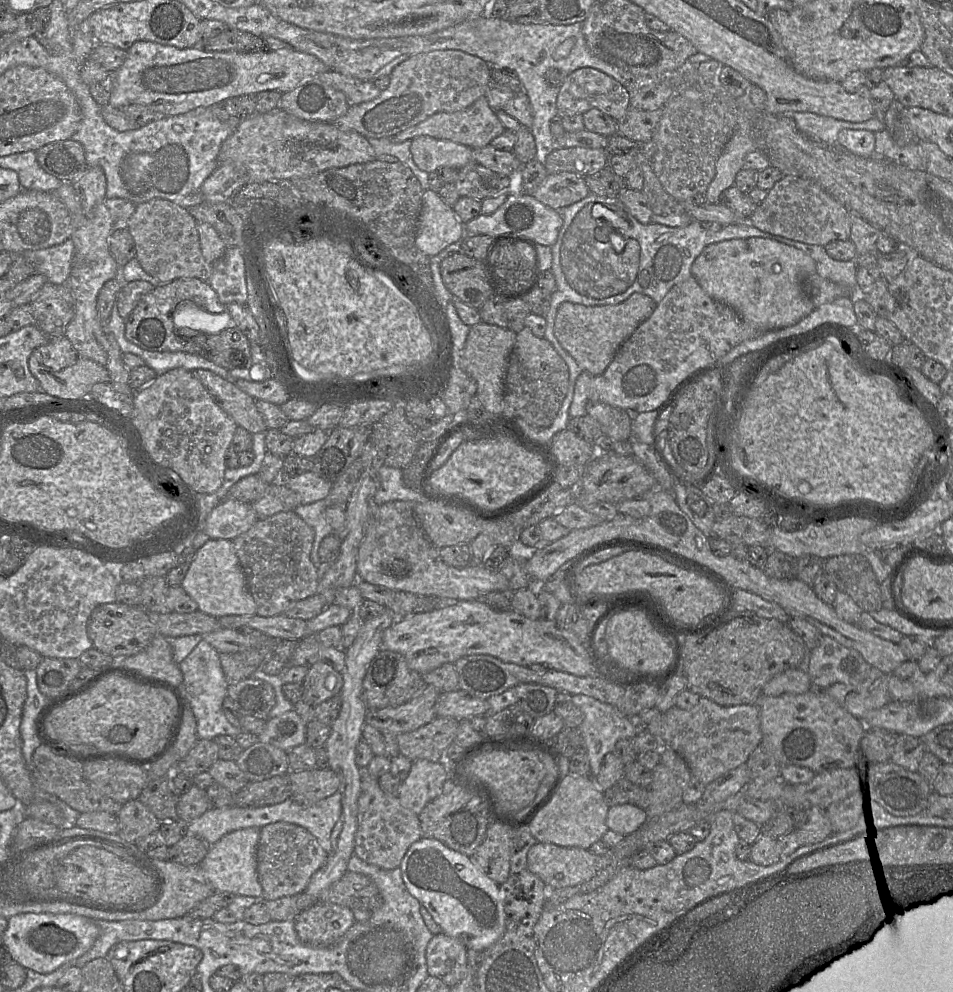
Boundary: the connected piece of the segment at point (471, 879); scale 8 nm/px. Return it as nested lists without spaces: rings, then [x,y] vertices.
[[[422,838],[410,846],[400,865],[410,892],[431,914],[442,932],[461,941],[468,950],[483,952],[496,943],[506,929],[504,900],[496,882],[485,875],[471,857],[453,851],[436,839]]]

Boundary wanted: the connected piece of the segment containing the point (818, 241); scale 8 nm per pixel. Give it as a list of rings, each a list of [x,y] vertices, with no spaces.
[[[782,175],[781,179],[767,191],[765,199],[749,216],[748,224],[769,234],[823,247],[835,240],[848,240],[851,233],[850,211],[842,203],[829,195],[816,182],[792,175]]]

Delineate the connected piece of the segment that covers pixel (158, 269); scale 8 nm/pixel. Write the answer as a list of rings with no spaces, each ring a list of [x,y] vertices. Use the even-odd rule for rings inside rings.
[[[155,198],[136,205],[127,226],[135,243],[135,259],[147,274],[161,283],[180,278],[208,282],[212,265],[202,255],[196,224],[188,209],[166,199]]]

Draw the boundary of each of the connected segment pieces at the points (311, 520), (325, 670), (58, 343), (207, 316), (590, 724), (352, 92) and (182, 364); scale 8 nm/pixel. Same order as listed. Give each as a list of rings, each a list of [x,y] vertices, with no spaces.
[[[319,500],[309,504],[298,505],[293,511],[303,519],[314,531],[314,541],[310,554],[314,565],[320,564],[318,550],[324,537],[335,533],[325,519],[325,510],[328,507],[327,500]]]
[[[318,661],[309,667],[303,682],[302,701],[319,705],[325,700],[340,694],[343,686],[342,674],[331,666]]]
[[[64,335],[49,338],[47,344],[36,348],[32,354],[42,365],[54,371],[72,366],[78,359],[76,350]]]
[[[192,301],[180,302],[172,318],[176,329],[189,328],[198,331],[199,334],[216,335],[227,328],[235,327],[227,310],[220,314],[211,314]]]
[[[575,694],[572,695],[572,701],[584,714],[584,720],[578,728],[589,757],[591,777],[594,779],[599,774],[603,758],[607,753],[613,752],[617,741],[632,739],[638,732],[639,727],[634,719],[624,715],[617,707],[590,696]]]
[[[327,70],[318,78],[330,86],[343,92],[349,106],[375,99],[380,93],[372,81],[363,81],[343,75],[335,70]]]
[[[120,338],[118,343],[122,353],[131,353],[140,357],[145,365],[153,369],[157,376],[175,368],[186,370],[203,369],[209,370],[220,377],[229,380],[229,371],[216,365],[208,359],[186,352],[155,352],[140,348],[127,339]]]

